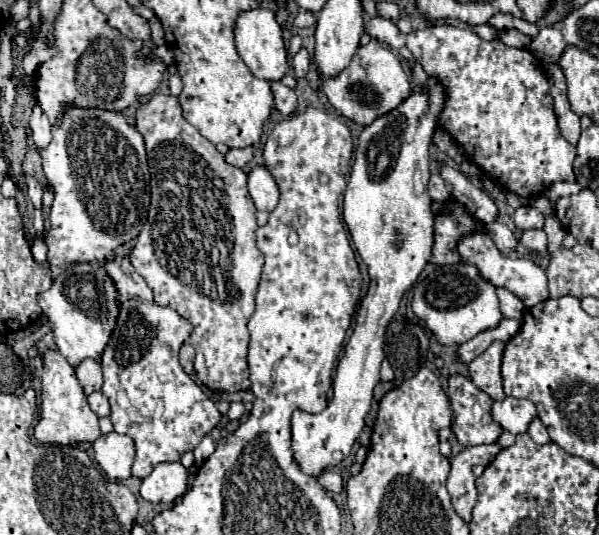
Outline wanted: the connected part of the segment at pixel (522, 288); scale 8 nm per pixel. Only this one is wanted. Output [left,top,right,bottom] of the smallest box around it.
[458,231,548,307]

